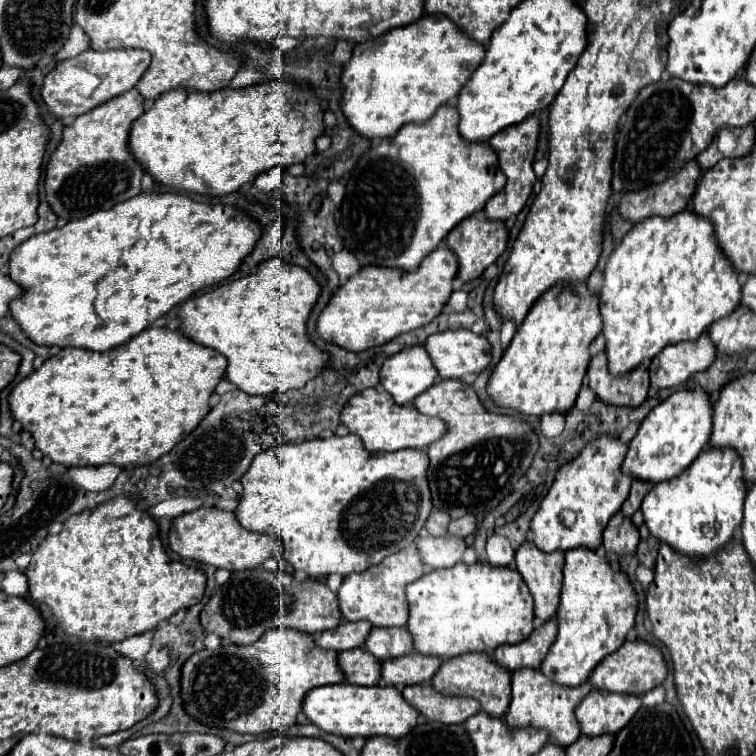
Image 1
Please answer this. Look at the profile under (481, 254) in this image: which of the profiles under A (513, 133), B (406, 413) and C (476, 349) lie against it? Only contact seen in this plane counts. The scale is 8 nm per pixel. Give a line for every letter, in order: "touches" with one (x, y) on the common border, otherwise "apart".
A: touches (492, 219)
B: apart
C: apart

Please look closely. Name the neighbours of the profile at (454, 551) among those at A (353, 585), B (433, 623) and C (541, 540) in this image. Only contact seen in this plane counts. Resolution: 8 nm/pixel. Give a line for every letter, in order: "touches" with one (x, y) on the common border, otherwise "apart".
A: touches (421, 557)
B: touches (445, 567)
C: apart

